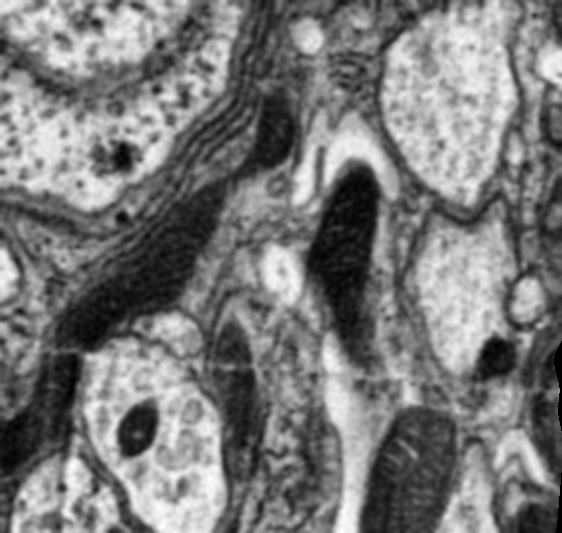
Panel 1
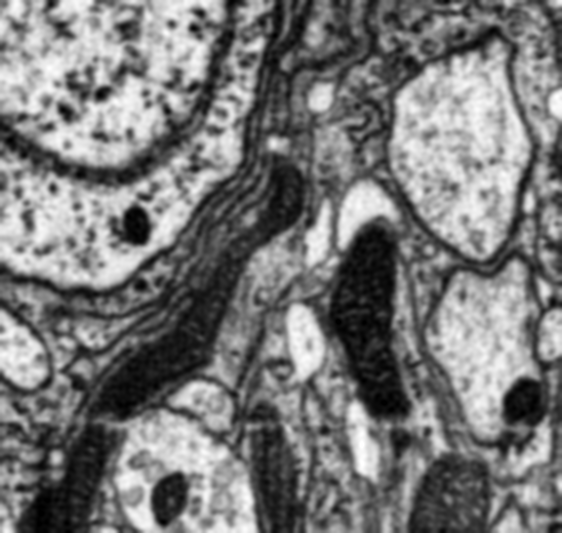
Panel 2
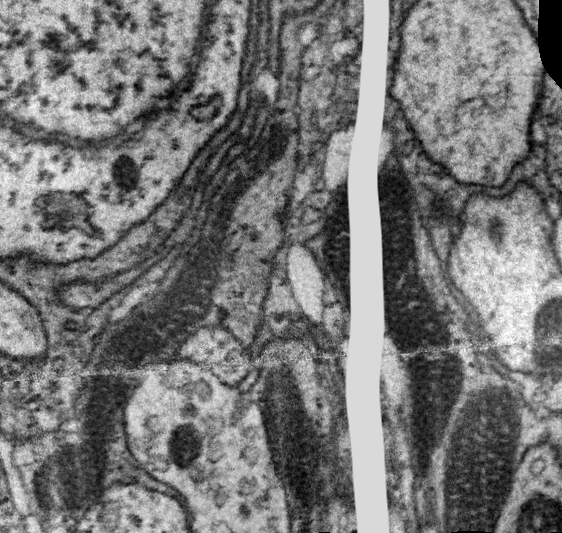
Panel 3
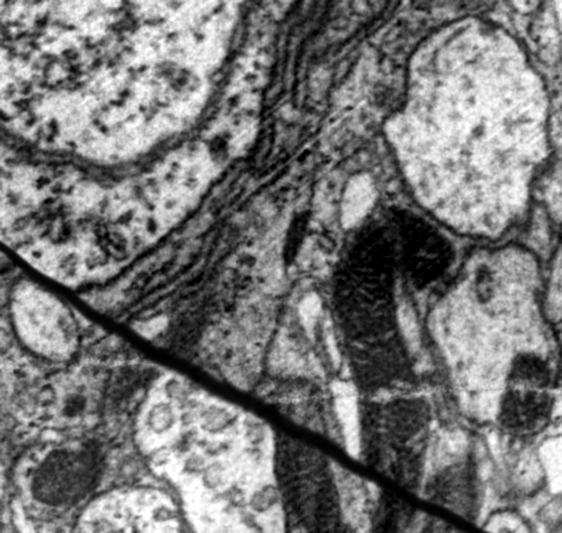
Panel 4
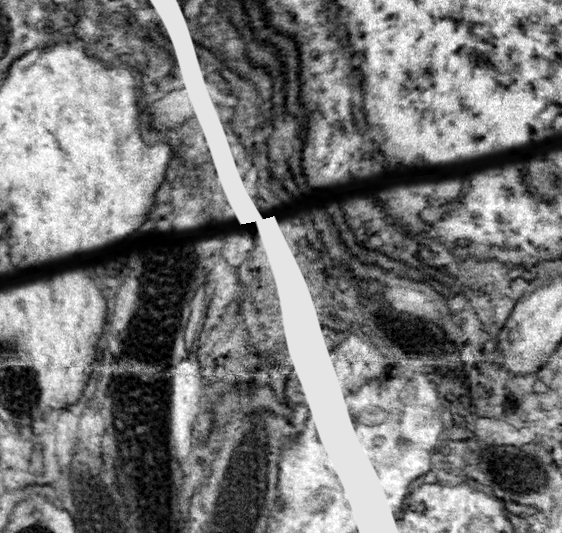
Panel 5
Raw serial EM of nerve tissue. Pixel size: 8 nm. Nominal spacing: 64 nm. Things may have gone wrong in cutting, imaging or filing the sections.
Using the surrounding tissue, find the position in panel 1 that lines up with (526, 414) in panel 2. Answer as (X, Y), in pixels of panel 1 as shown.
(497, 374)

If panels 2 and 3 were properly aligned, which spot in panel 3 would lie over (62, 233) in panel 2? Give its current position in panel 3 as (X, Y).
(50, 188)

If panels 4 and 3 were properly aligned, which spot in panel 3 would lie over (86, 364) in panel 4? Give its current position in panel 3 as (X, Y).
(67, 375)

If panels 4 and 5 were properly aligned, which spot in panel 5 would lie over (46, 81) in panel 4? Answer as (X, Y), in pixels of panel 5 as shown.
(538, 83)

